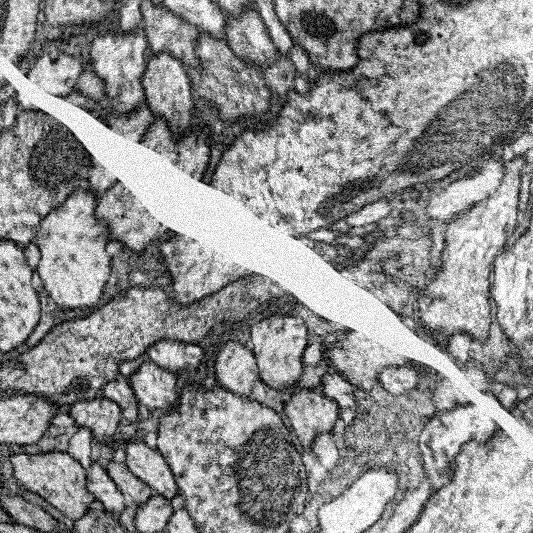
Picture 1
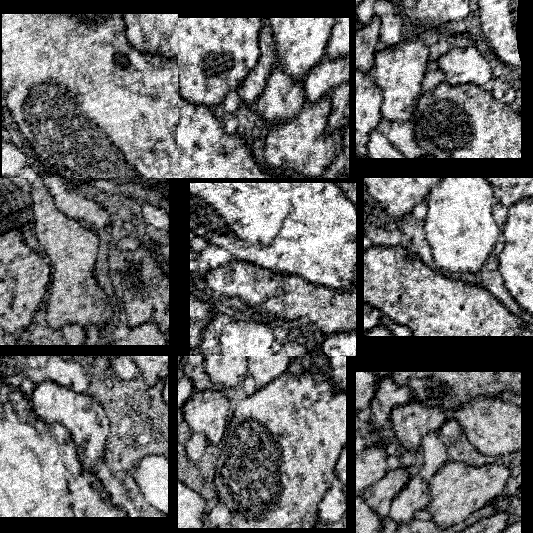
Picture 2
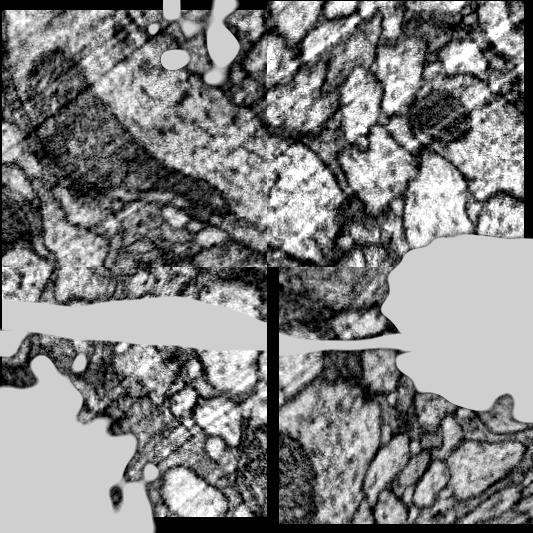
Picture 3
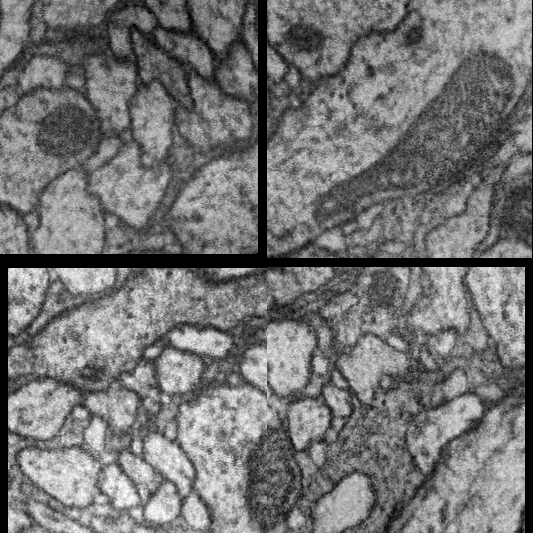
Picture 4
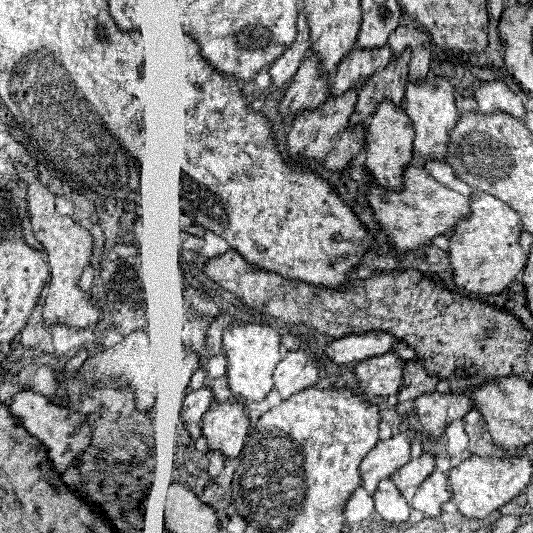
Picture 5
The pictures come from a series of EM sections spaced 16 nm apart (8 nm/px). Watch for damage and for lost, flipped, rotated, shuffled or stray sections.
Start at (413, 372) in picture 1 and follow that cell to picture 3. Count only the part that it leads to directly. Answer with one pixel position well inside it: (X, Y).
(133, 388)

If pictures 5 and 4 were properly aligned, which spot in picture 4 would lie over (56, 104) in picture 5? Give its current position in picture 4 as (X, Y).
(466, 103)

